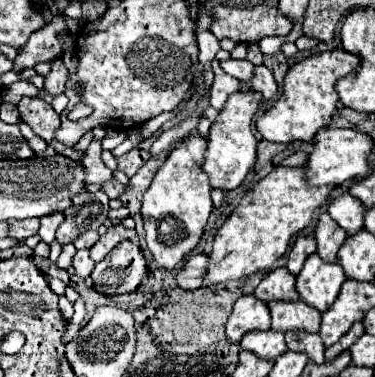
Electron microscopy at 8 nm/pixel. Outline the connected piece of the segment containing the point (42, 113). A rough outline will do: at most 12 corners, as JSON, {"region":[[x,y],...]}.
{"region":[[22,97],[20,119],[56,153],[76,161],[84,151],[56,139],[60,115],[38,97]]}

